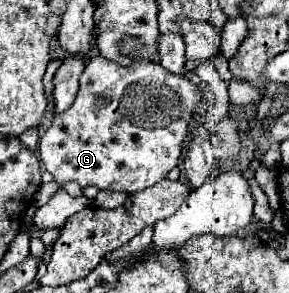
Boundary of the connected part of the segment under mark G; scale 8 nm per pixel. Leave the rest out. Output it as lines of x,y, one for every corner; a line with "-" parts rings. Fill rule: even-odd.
102,56
92,58
80,76
80,90
74,104
66,112
56,114
52,126
40,138
38,156
58,184
76,180
82,188
98,186
100,190
118,190
126,194
140,192
164,180
166,174
178,164
192,112
196,104
204,100
202,92
204,90
194,86
188,78
170,74
168,70
162,70
160,64
150,60
120,66

